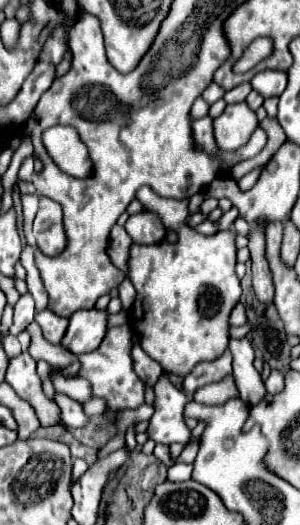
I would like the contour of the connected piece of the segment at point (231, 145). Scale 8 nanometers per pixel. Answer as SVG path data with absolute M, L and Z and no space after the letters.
M245 101L227 105L224 112L213 120L217 149L221 153L233 153L241 149L249 141L257 125L257 115Z

